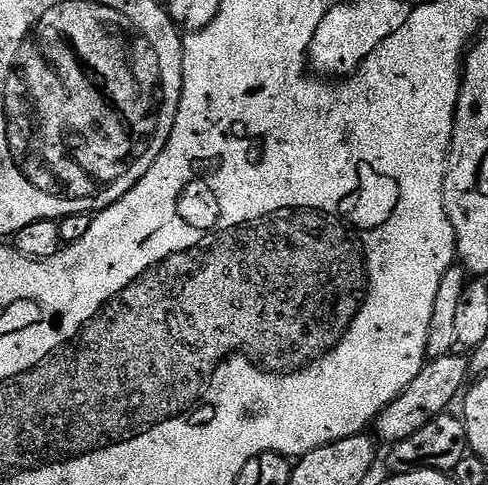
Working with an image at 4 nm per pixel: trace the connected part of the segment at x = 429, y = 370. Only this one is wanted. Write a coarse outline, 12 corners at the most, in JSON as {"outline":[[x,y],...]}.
{"outline":[[455,353],[429,360],[379,413],[373,434],[404,441],[451,410],[470,378]]}

